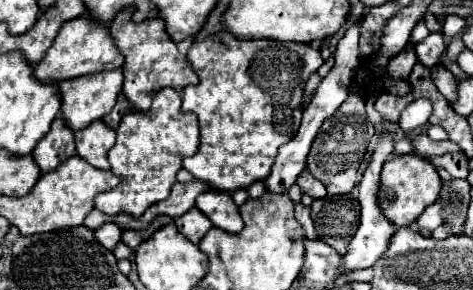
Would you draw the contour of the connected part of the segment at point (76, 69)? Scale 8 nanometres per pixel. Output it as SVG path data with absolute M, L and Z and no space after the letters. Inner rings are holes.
M80 16L76 20L66 22L58 36L54 38L54 44L48 48L46 56L34 66L34 74L42 82L60 82L68 78L78 78L86 74L96 74L106 70L116 70L124 64L124 56L112 42L108 26L96 26L96 22L88 22L88 16Z

